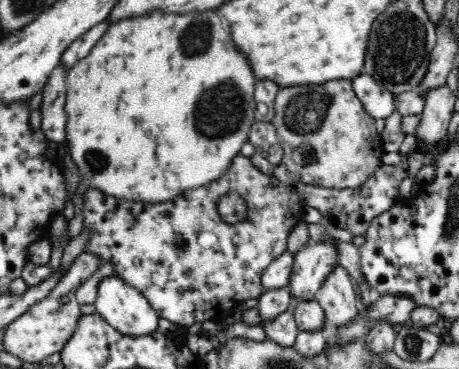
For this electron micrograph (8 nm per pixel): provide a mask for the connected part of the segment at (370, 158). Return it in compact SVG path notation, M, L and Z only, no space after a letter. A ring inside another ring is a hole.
M336 79L319 85L292 86L284 88L276 95L275 115L273 121L277 132L278 142L283 148L284 166L298 180L304 184L329 189L347 189L354 188L364 184L370 178L376 169L382 164L382 155L386 152L383 142L374 125L375 120L369 115L363 107L361 100L356 97L349 79ZM302 144L310 144L314 151L314 160L316 162L295 162L291 160L292 154Z

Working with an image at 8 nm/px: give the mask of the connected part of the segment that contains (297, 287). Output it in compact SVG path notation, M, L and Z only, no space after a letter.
M316 244L312 248L301 248L293 257L293 270L289 281L291 297L300 302L312 302L326 278L338 264L337 246Z

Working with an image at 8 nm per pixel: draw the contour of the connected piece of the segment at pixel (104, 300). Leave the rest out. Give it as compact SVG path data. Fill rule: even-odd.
M104 277L98 288L95 312L124 335L141 337L157 330L159 315L147 299L120 277Z

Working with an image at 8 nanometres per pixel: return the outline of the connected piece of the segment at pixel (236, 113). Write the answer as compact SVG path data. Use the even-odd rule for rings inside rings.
M216 9L204 12L196 11L185 15L154 11L149 15L127 18L122 22L110 25L98 40L98 44L92 47L90 54L79 60L67 72L67 94L63 113L66 117L64 142L72 161L80 172L80 179L87 184L88 188L98 189L106 196L152 204L172 200L186 190L206 186L209 182L220 178L221 173L230 166L232 158L240 154L240 148L247 141L250 128L254 123L254 110L256 109L252 96L256 80L252 76L248 60L244 58L242 52L238 52L234 48L228 32L228 22L216 13Z

